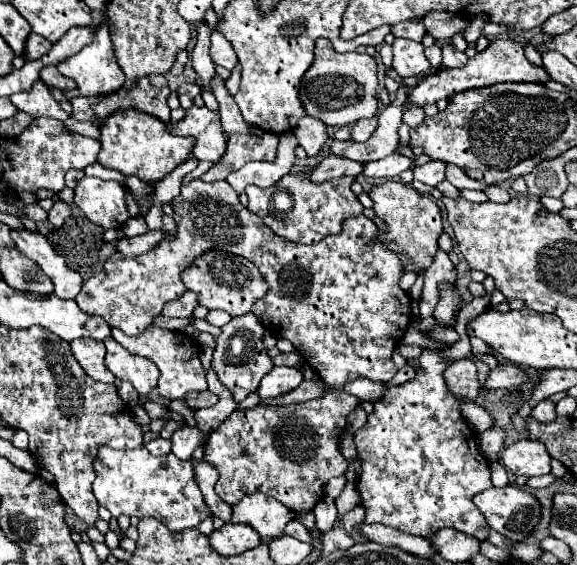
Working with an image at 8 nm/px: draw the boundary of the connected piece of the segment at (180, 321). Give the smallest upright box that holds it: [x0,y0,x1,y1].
[153,314,193,332]

